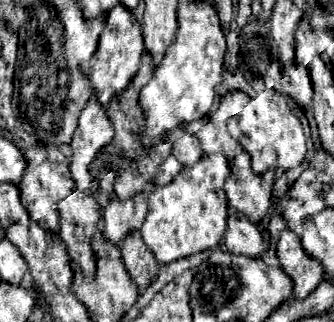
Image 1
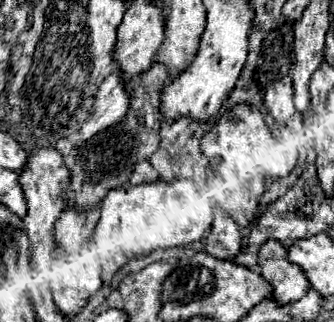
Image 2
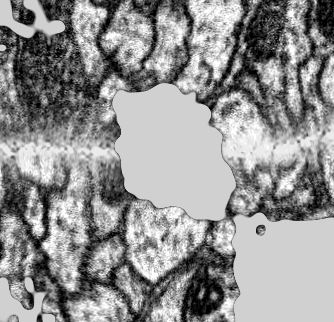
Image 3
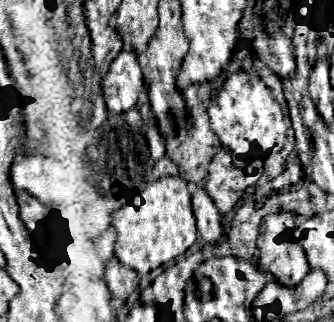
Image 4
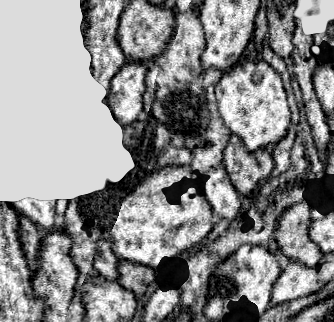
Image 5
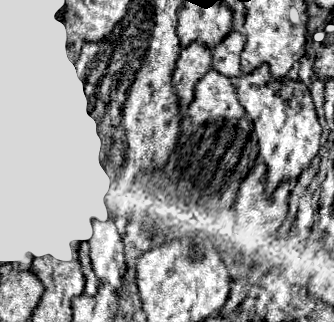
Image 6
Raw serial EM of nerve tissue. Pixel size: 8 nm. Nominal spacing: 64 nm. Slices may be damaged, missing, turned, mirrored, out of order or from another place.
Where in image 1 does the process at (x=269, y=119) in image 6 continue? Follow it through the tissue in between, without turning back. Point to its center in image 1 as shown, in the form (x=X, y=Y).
(x=267, y=129)

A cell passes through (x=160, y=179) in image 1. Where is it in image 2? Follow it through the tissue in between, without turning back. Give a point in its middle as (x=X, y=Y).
(x=143, y=173)

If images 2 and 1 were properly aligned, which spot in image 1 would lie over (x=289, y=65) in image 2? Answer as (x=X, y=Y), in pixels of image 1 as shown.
(x=271, y=46)

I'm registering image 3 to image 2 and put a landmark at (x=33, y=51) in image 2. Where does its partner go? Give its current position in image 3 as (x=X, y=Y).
(x=12, y=65)

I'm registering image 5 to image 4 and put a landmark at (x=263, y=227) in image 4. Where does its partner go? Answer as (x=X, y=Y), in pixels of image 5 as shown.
(x=276, y=222)

